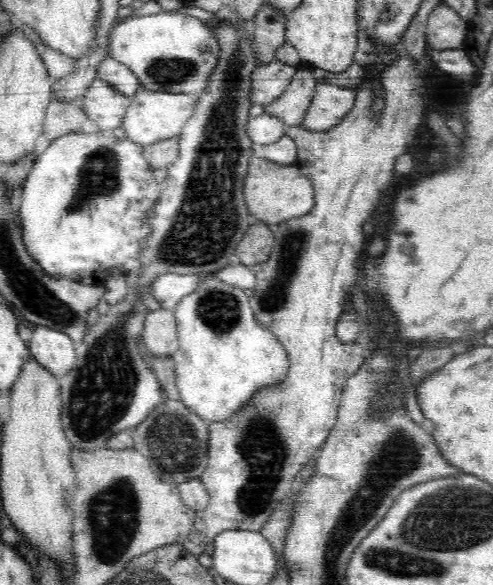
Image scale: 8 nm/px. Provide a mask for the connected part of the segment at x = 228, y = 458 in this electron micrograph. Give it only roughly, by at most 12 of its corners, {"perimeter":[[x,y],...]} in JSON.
{"perimeter":[[405,39],[329,131],[290,127],[315,207],[251,267],[287,376],[211,422],[183,548],[258,531],[337,422],[363,223],[423,122]]}

